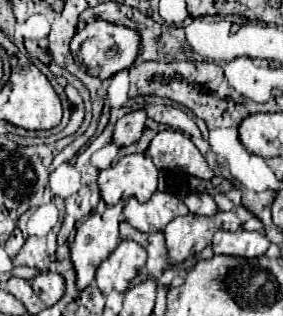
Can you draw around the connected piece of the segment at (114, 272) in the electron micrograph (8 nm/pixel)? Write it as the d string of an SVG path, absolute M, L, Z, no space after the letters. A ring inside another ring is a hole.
M122 240L118 248L98 266L96 284L102 294L110 294L112 290L124 292L144 264L146 250L132 240Z

